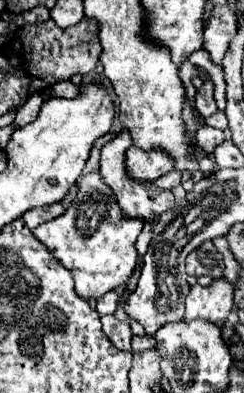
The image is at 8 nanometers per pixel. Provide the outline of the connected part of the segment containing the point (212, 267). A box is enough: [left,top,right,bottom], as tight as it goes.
[186,242,224,278]

